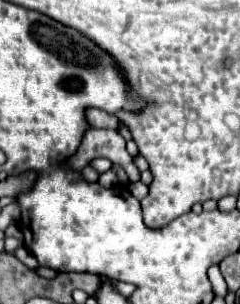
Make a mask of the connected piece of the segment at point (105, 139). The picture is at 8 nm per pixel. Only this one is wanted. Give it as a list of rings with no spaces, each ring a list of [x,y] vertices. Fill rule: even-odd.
[[[90,127],[82,139],[78,153],[68,159],[68,165],[74,169],[84,169],[92,159],[98,159],[98,157],[106,157],[114,165],[122,163],[120,167],[126,171],[130,183],[140,181],[138,167],[134,163],[128,163],[128,161],[132,161],[132,157],[126,151],[126,139],[120,135],[120,131]],[[130,165],[134,165],[134,167],[130,167]]]

